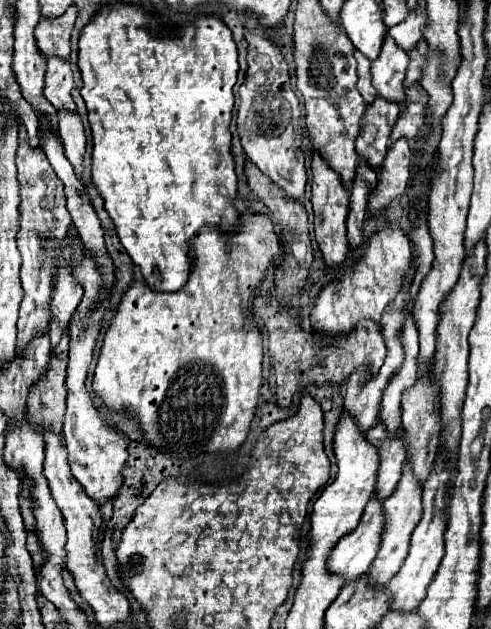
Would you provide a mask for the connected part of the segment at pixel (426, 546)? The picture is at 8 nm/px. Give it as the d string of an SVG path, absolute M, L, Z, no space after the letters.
M437 456L437 464L433 464L433 476L429 476L429 484L423 484L423 518L411 536L409 554L407 554L401 570L385 586L385 590L393 596L391 610L399 610L399 612L415 610L421 604L421 600L425 598L427 586L431 584L431 580L439 568L439 562L443 560L443 554L445 554L443 534L445 534L447 512L441 512L441 508L447 510L447 506L449 506L449 500L445 500L445 484L449 484L449 472L445 472L445 468L441 468L441 456Z

